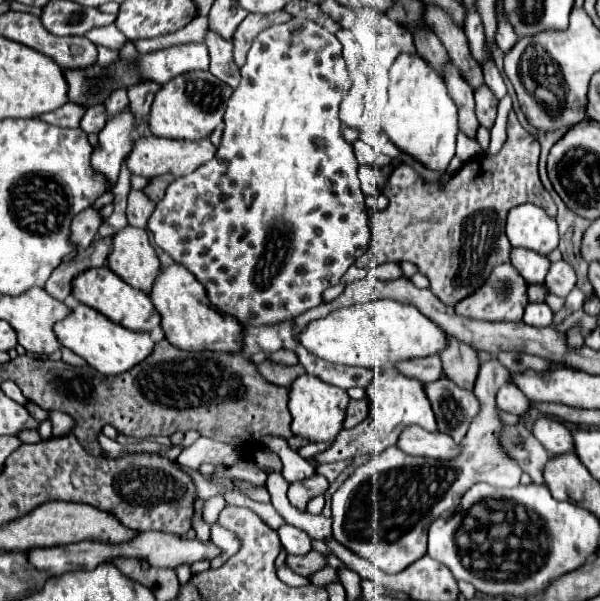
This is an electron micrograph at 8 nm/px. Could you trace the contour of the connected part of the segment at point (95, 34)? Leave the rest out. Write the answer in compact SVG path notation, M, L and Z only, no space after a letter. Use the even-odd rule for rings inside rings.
M106 25L106 27L98 27L98 29L92 29L86 33L86 37L96 43L96 45L104 45L104 47L110 47L110 49L120 49L126 41L126 37L118 31L116 25Z

